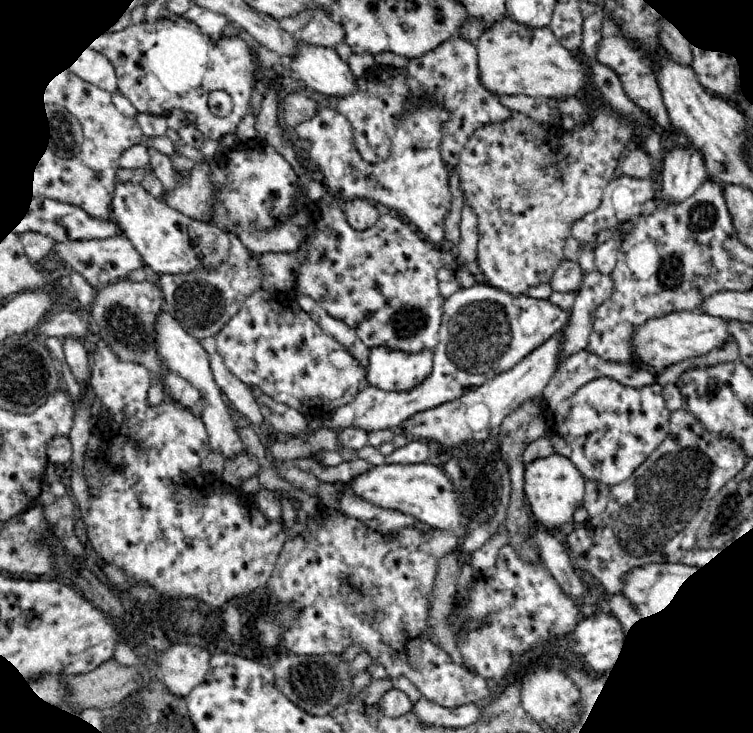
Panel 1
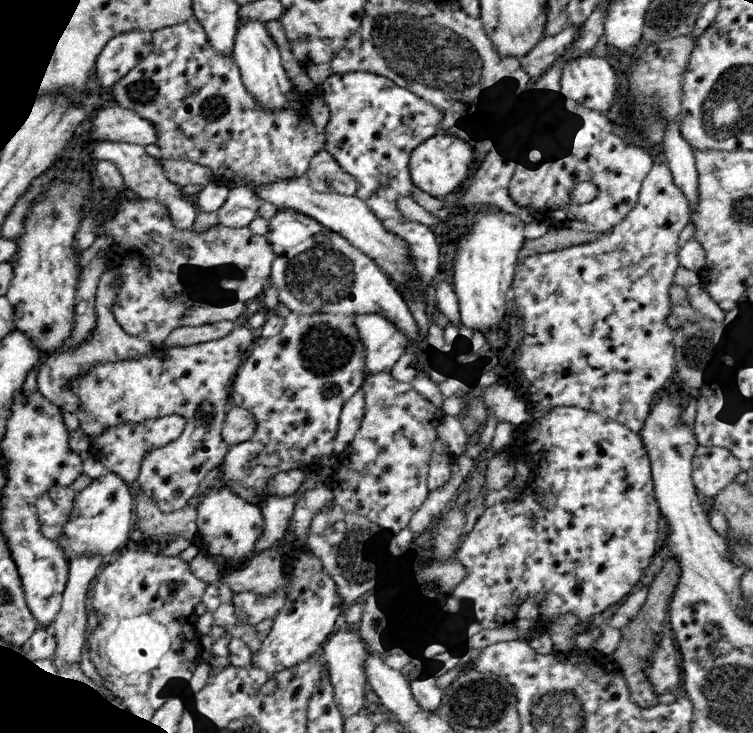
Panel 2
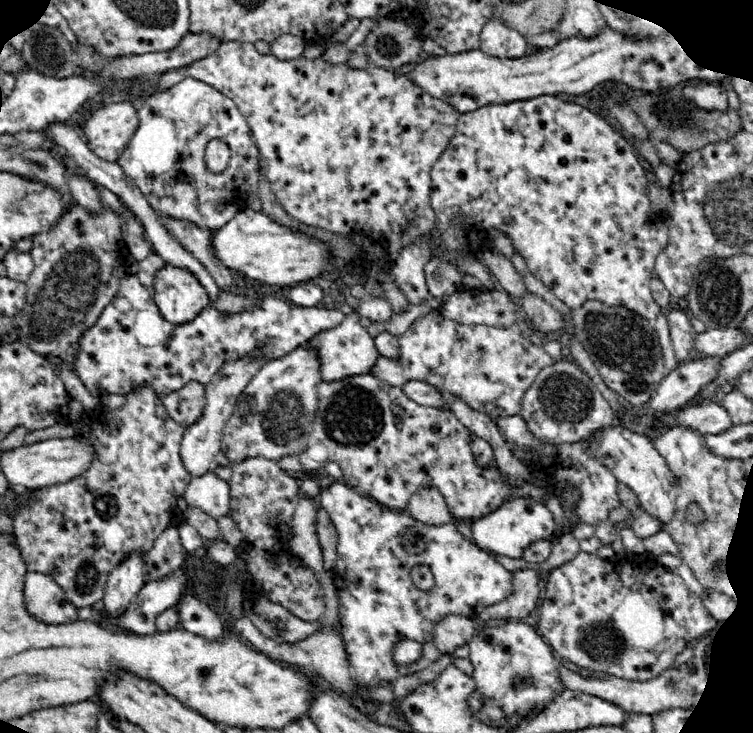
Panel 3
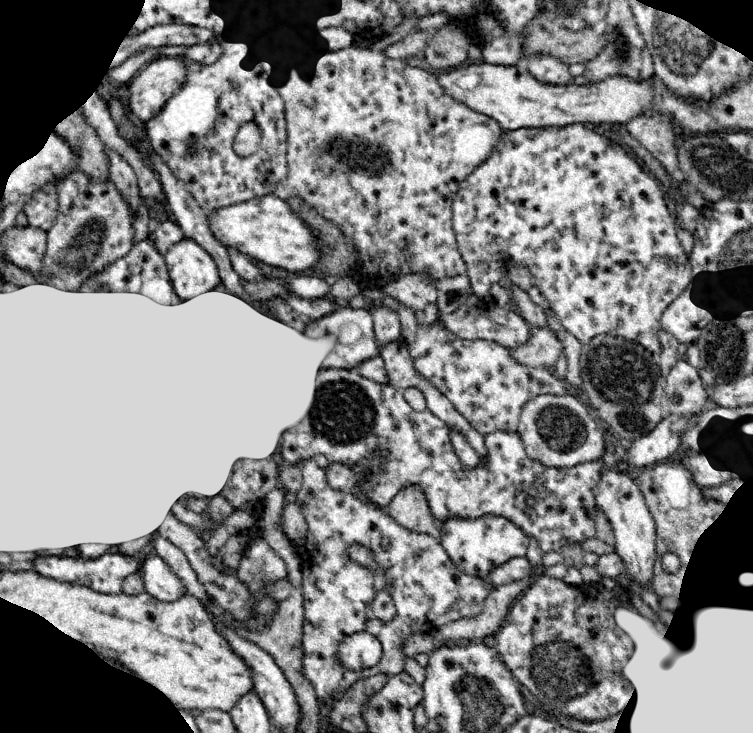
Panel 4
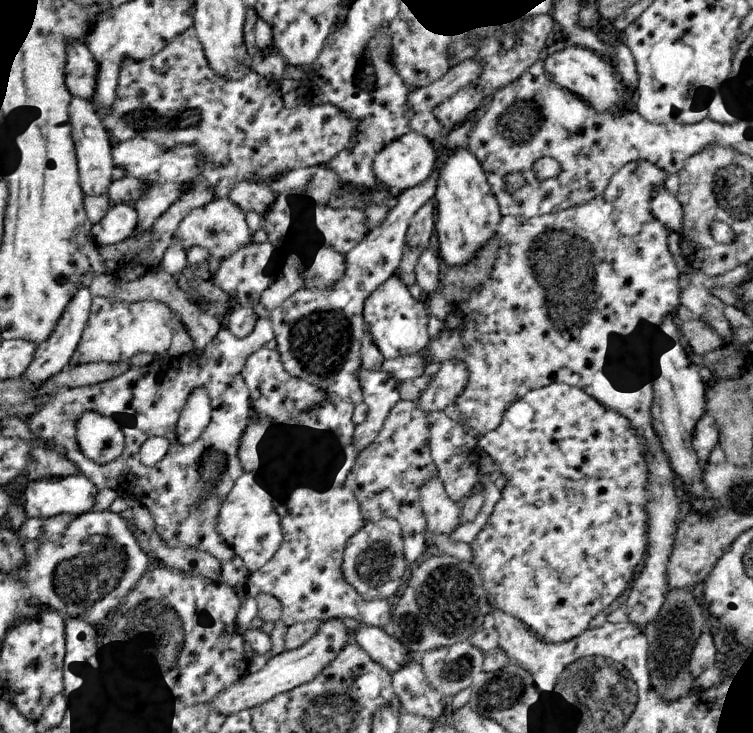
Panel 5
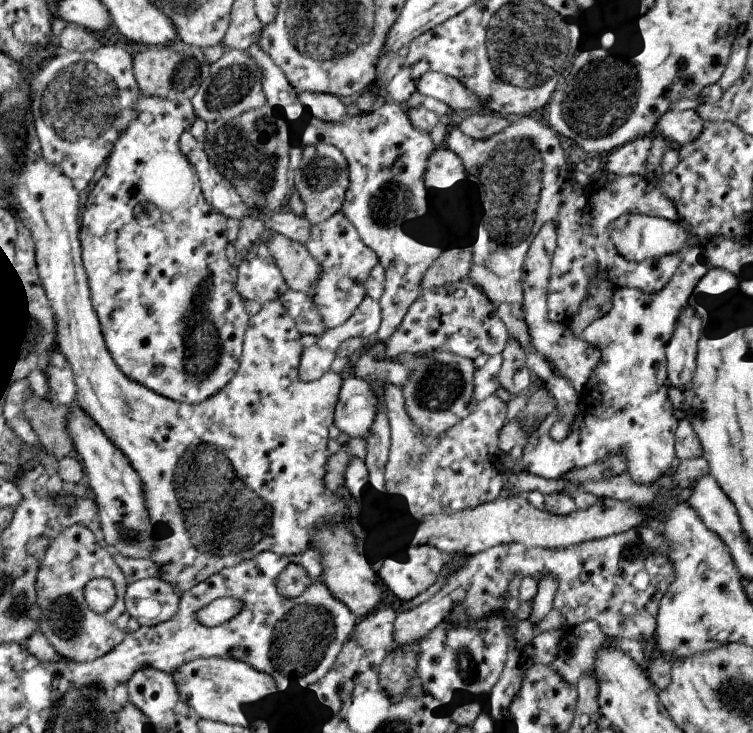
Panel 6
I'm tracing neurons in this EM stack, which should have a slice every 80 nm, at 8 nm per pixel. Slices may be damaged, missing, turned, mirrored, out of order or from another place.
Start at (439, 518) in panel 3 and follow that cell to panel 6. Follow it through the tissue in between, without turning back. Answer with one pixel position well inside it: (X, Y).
(453, 265)

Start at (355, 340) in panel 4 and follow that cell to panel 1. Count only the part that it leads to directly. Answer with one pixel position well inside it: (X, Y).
(392, 371)

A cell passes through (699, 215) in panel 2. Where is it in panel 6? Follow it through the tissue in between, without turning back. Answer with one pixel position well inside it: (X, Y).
(75, 556)

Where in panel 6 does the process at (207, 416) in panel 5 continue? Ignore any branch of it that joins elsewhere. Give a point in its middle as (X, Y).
(568, 353)

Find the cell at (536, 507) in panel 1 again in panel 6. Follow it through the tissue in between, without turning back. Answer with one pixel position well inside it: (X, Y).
(408, 573)

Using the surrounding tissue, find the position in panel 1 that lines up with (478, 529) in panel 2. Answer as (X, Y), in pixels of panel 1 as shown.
(193, 419)

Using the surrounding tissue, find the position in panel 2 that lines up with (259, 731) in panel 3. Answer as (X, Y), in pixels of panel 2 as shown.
(5, 275)

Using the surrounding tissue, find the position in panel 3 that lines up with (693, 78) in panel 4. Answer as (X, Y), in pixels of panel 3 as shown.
(647, 34)

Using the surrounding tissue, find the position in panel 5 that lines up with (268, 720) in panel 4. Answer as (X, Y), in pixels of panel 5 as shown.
(7, 377)

